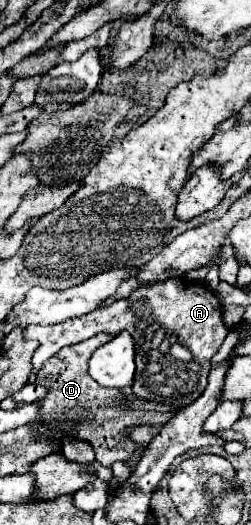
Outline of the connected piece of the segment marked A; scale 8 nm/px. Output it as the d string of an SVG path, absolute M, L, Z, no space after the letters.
M174 278L164 284L138 288L128 298L116 300L108 308L96 308L86 316L64 320L60 324L26 328L24 338L40 342L32 358L28 384L36 382L42 364L60 348L92 338L100 332L118 336L118 332L124 330L134 338L136 348L136 376L132 394L142 400L170 404L174 408L184 408L202 396L208 384L210 360L220 350L228 334L228 328L222 322L222 304L216 294L204 282Z

